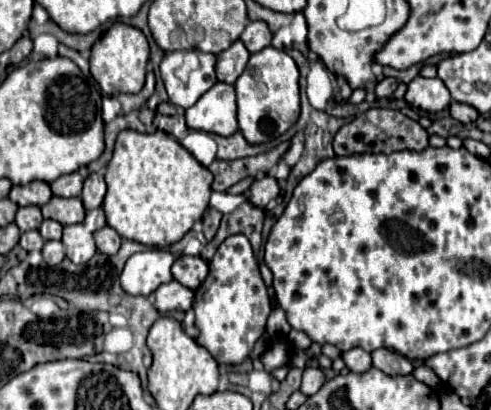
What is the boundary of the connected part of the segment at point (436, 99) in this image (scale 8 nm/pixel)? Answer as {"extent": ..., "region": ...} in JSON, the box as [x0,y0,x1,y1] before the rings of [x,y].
{"extent":[405,75,451,113],"region":[[[417,75],[407,85],[405,101],[409,105],[423,109],[423,111],[437,113],[437,111],[443,111],[451,103],[451,95],[449,95],[449,89],[443,85],[443,81],[439,77],[427,79],[427,77]]]}

